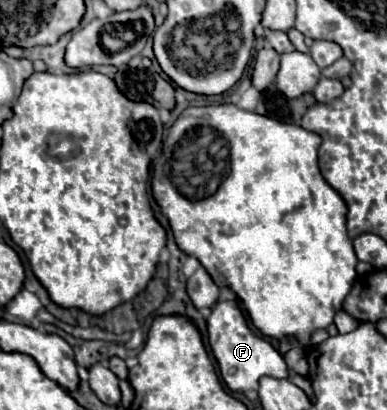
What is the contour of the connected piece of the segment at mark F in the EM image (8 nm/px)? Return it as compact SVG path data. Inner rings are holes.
M229 300L229 302L217 302L213 306L211 316L207 318L207 332L209 332L209 346L219 362L221 378L233 392L249 392L259 388L261 376L271 378L287 378L287 364L279 350L263 336L257 336L243 312L241 312L241 300Z

